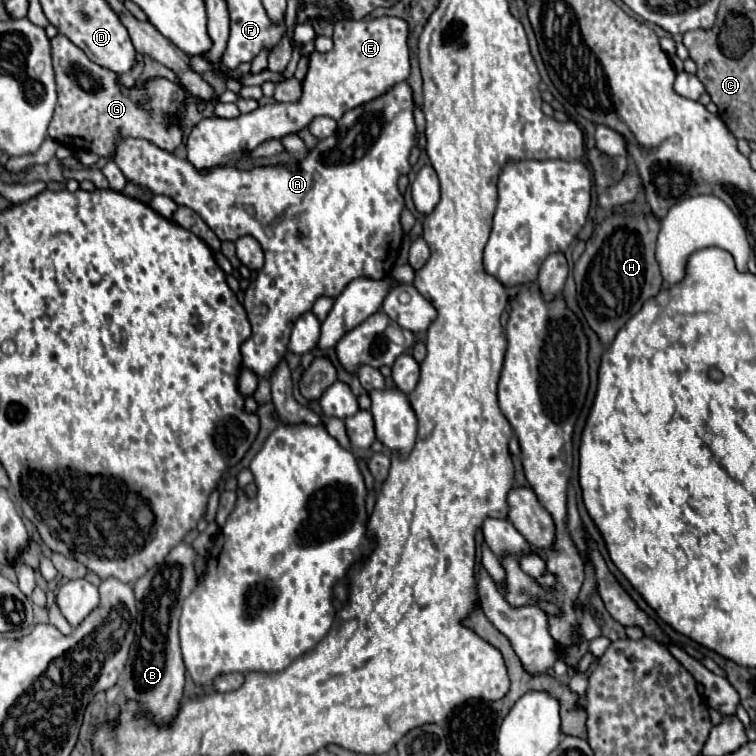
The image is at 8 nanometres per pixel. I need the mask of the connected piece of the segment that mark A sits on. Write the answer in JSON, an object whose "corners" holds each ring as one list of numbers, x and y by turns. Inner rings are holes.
{"corners":[[399,82,395,84,389,92,385,92,383,96,363,104,363,106,357,106,353,110,347,110,347,114,343,114,343,118,339,120,339,132,335,132,333,136,321,140,305,160,301,160,299,164,297,162,291,162,291,164,283,164,283,166,265,166,265,168,253,168,253,170,237,170,235,166,217,166,215,170,207,170,207,172,197,172,191,162,187,160,181,160,177,156,173,156,171,152,143,140,143,138,123,138,117,148,115,148,115,164,121,168,121,172,125,174,125,178,139,186,139,188,145,188,149,190,151,194,165,194,169,198,173,198,179,206,187,206,191,208,193,212,197,212,203,222,217,234,219,240,237,240,239,236,245,236,245,234,251,234,253,238,259,240,259,244,263,246,264,252,264,265,263,269,260,269,254,281,252,281,245,291,243,304,245,304,245,310,247,310,247,318,251,322,251,328,253,328,253,334,251,338,243,344,243,364,251,370,255,370,259,376,269,376,271,370,275,370,275,366,281,362,281,358,285,356,287,352,287,344,289,344,289,334,291,334,291,328,295,324,295,320,303,314,303,312,309,312,315,304,317,298,325,296,325,294,341,294,343,288,355,280,355,278,361,278,361,276,369,276,369,278,383,278,391,272,393,264,395,264,395,258,399,254,399,246,401,246,401,240,403,240,403,230,401,230,401,222,399,222,399,214,403,210,403,196,401,192,397,190,397,180,401,174,409,174,409,154,411,154,411,148,415,146,415,120,413,120,413,110,415,110,415,102,413,102,413,90,407,82]]}

